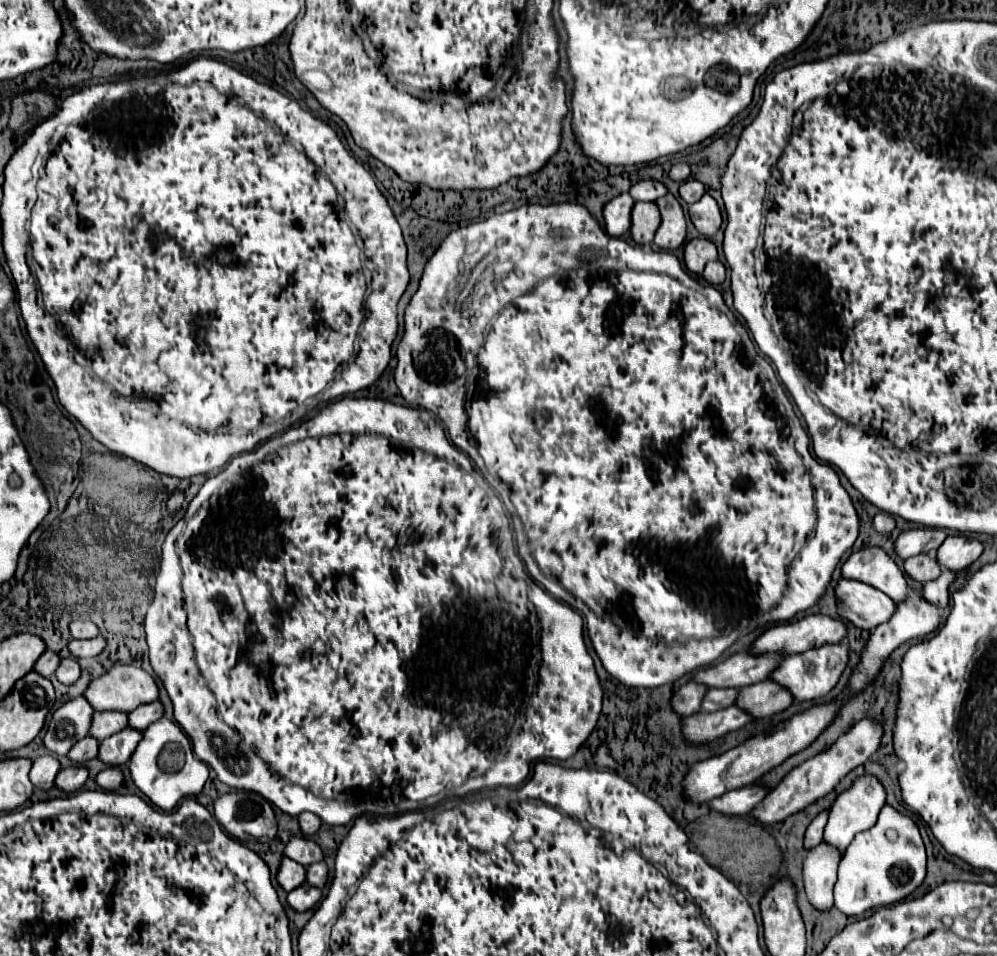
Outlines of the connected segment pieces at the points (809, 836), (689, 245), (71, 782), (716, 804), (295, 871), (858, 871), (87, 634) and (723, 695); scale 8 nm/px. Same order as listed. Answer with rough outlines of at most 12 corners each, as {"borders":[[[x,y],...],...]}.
{"borders":[[[819,813],[805,833],[805,851],[815,849],[823,839],[827,813]],[[705,237],[687,241],[687,271],[703,273],[717,259],[717,247]],[[73,765],[57,773],[55,787],[75,793],[87,779],[83,765]],[[733,789],[709,803],[723,815],[747,815],[769,791]],[[283,859],[277,883],[289,893],[305,883],[305,867]],[[891,805],[839,863],[845,915],[923,883],[919,827]],[[71,621],[73,639],[93,639],[99,629],[93,621]],[[709,689],[701,711],[733,705],[737,689]]]}

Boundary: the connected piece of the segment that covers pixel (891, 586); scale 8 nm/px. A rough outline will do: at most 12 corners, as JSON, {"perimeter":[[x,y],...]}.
{"perimeter":[[879,547],[853,553],[841,567],[845,579],[867,583],[895,603],[907,581]]}

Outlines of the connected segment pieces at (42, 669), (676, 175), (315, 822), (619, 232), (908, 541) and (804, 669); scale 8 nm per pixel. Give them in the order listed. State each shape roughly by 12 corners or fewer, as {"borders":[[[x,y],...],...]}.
{"borders":[[[45,651],[35,663],[35,671],[47,679],[55,675],[59,657]],[[677,163],[669,171],[673,181],[685,181],[691,175],[687,163]],[[313,813],[299,815],[299,827],[313,835],[321,827],[321,819]],[[629,193],[613,197],[603,207],[605,231],[623,237],[631,227],[635,201]],[[911,529],[895,539],[895,553],[909,559],[937,549],[943,529]],[[847,647],[785,657],[769,679],[797,703],[825,697],[847,667]]]}

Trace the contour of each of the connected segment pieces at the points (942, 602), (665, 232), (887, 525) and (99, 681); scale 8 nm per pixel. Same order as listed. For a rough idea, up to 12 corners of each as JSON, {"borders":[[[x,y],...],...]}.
{"borders":[[[951,571],[923,585],[921,597],[939,609],[949,603]],[[671,193],[657,199],[661,225],[653,243],[673,251],[685,243],[683,209]],[[887,513],[873,517],[873,527],[879,533],[891,533],[895,529],[893,517]],[[117,665],[93,679],[95,711],[131,713],[159,697],[149,673]]]}

